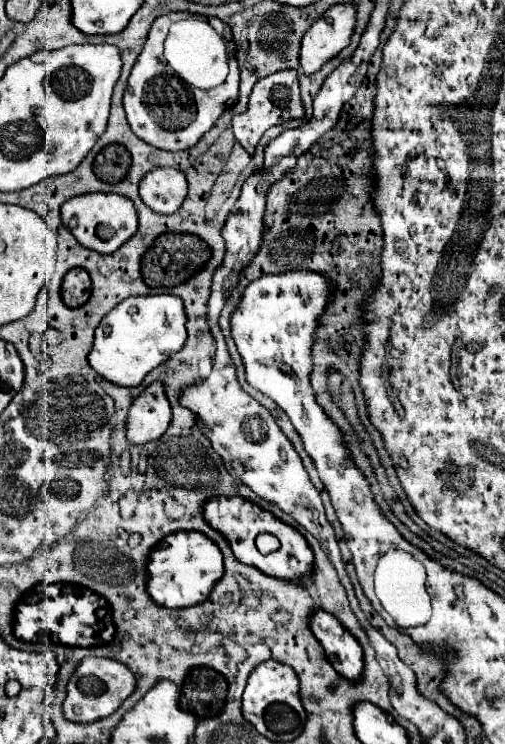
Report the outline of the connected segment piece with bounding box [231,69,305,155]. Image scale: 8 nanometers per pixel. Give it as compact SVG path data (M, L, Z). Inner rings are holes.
M283 69L277 71L265 79L261 79L255 87L253 93L249 97L249 107L245 113L235 115L231 121L235 139L249 151L249 155L255 153L255 147L259 143L259 139L263 137L263 133L279 123L289 123L295 119L303 119L305 117L305 109L301 103L301 95L299 95L299 79L297 79L297 71L295 69Z

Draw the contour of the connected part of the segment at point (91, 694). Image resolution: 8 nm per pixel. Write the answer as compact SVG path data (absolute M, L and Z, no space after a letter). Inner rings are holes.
M87 657L79 663L77 671L73 673L67 685L67 699L63 703L65 717L75 723L93 723L97 719L109 717L135 691L135 685L135 675L123 663L103 657Z

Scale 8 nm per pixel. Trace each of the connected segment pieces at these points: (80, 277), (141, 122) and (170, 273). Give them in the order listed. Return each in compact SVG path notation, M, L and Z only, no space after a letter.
M75 267L71 269L65 279L63 279L63 287L61 287L61 297L63 303L67 307L81 307L91 295L91 277L85 269Z
M165 13L155 19L151 25L147 43L129 75L127 91L123 97L127 121L133 133L145 143L165 149L165 151L183 151L193 147L221 117L221 113L229 107L229 101L239 97L239 69L229 67L227 79L215 89L195 89L183 83L169 67L163 57L163 41L167 37L169 25L187 17L187 13Z
M173 231L161 233L151 243L151 247L147 249L147 253L143 255L143 261L141 261L141 273L143 273L145 285L149 285L149 287L173 287L173 285L183 283L187 277L187 271L191 271L191 267L201 265L201 255L207 253L203 249L209 249L209 245L205 239L201 239L195 233L173 233Z

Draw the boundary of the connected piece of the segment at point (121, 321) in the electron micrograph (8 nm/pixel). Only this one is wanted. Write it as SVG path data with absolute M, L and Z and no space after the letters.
M143 295L129 297L109 311L95 329L95 343L89 353L89 365L107 381L135 387L145 375L165 363L173 353L181 351L187 339L187 315L183 301L175 295Z

